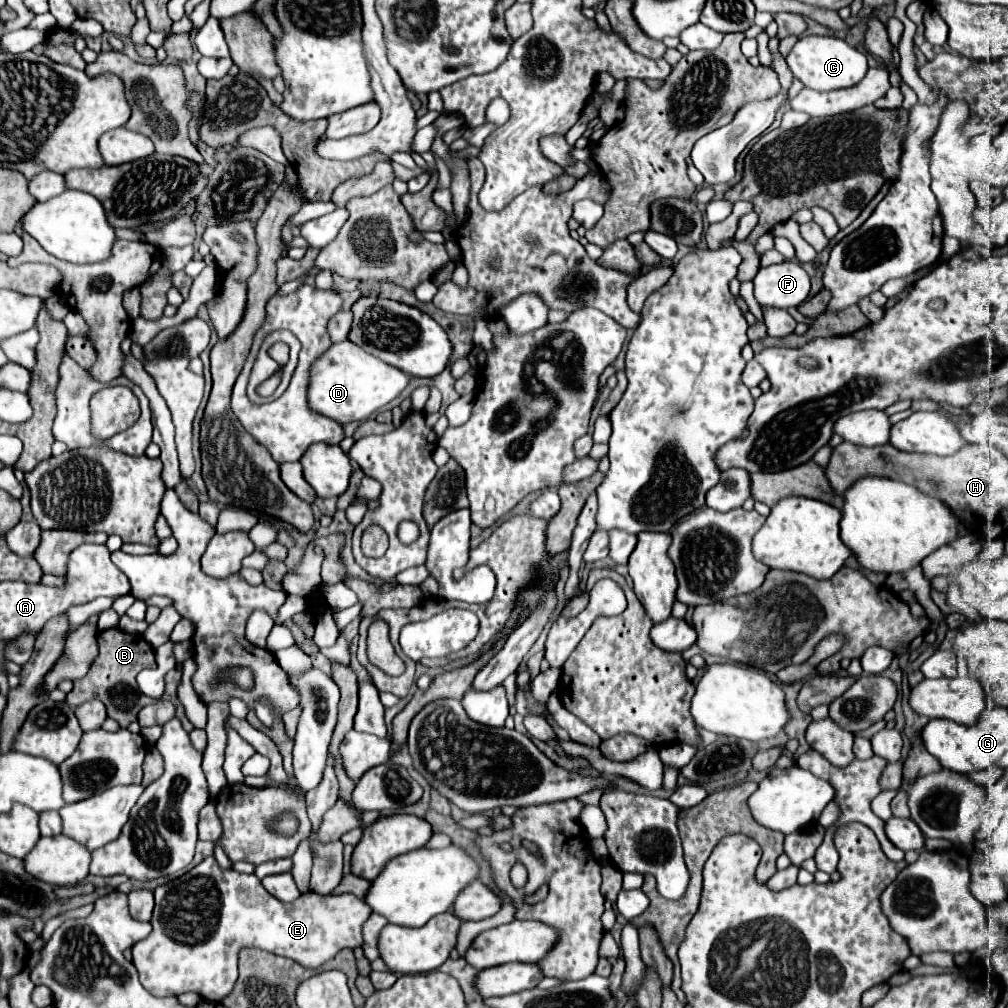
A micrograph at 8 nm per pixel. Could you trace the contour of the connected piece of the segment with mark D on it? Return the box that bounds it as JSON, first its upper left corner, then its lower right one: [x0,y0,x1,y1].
[307,340,409,424]

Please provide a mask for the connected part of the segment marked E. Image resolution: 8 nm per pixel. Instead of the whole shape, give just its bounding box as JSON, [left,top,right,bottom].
[133,856,371,1002]

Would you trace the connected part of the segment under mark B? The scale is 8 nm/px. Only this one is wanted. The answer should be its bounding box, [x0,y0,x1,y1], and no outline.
[67,628,157,728]

